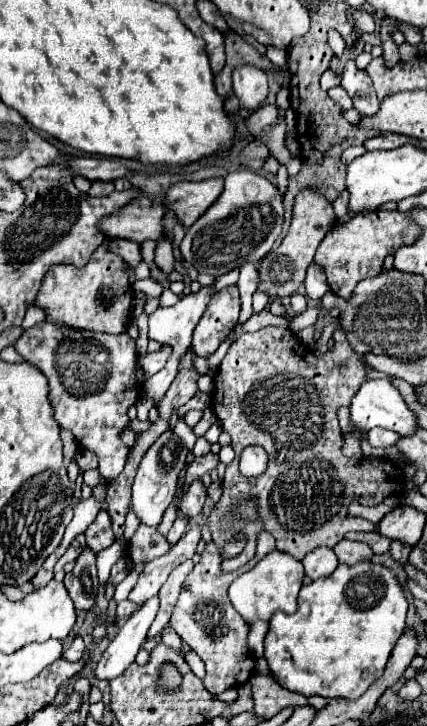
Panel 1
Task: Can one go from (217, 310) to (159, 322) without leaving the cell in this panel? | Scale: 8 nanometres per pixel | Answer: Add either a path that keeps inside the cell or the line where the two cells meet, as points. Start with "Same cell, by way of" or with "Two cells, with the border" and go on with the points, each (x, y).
Two cells, with the border (191, 347), (197, 323), (200, 322), (200, 318), (204, 315), (214, 294)

